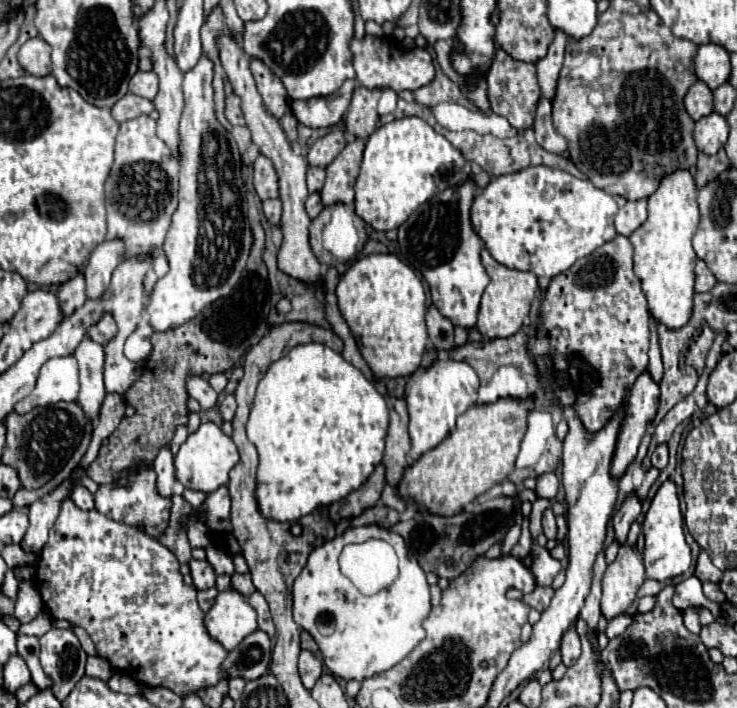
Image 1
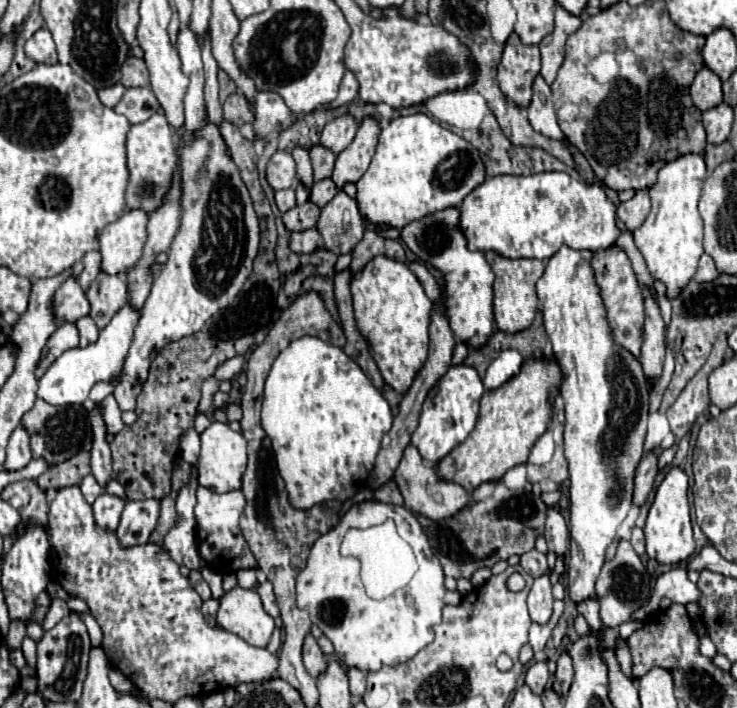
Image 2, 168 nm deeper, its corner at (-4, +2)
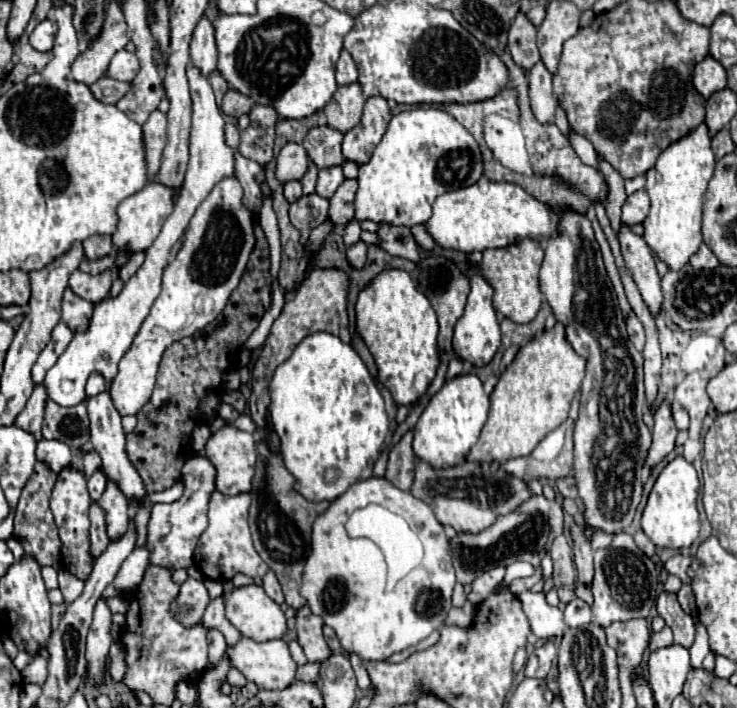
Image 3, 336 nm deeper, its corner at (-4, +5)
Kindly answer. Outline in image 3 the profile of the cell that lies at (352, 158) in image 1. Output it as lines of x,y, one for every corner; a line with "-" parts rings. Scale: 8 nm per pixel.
370,97
364,105
362,121
344,135
344,143
342,143
344,159
352,159
356,163
368,163
390,119
392,113
388,101
384,97

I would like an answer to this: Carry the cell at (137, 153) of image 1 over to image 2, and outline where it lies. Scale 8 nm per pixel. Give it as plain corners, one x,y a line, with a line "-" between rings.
154,114
146,122
134,124
126,136
126,158
128,158
128,188
126,188
126,210
144,210
152,214
164,204
168,190
172,188
172,176
178,166
174,132
166,122
164,114

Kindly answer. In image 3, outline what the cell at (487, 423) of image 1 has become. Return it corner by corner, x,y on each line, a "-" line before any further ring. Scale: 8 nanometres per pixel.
562,323
524,343
516,359
500,375
492,395
488,421
480,433
478,443
472,447
468,461
498,461
504,463
512,457
526,457
534,447
568,417
570,403
580,391
586,373
586,359
578,355
566,339

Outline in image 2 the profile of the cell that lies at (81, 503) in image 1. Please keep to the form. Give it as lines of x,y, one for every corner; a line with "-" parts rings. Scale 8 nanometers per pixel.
86,476
82,480
82,484
80,484
80,490
82,490
82,494
84,494
84,498
86,498
88,504
92,504
96,500
96,496
100,496
104,492
104,488
96,482
94,476

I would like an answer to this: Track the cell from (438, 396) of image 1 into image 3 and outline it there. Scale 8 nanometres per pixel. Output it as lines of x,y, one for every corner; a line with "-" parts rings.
460,375
456,379
452,379
450,383
446,381
444,387
430,399
428,407
424,409
424,413
420,415
416,427
414,427
414,453
418,459
426,461
428,465
432,465
434,469
448,469
448,467
456,467
460,463
466,461
468,451
472,449
472,445
478,441
480,431
486,423
488,417
488,395
482,389
482,381
476,375

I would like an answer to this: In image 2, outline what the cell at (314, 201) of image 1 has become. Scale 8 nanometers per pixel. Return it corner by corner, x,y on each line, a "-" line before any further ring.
330,178
326,180
320,180
312,186
312,192
310,192
310,202
314,202
316,206
324,208
334,196
338,194
338,188
334,186
334,182

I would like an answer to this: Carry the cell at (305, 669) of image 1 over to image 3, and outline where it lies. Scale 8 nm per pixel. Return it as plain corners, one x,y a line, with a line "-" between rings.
308,605
298,609
296,633
298,633
298,643
302,645
308,661
326,661
332,655
322,635
322,627
324,627
322,617
314,615

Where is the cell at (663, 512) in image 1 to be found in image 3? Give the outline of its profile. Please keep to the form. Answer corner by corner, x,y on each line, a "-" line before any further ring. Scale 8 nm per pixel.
678,455
662,469
642,513
642,529
652,539
654,545
680,549
680,547
690,547
694,543
700,531
700,517
696,509
698,491
700,491
698,473
694,465
688,463
682,455

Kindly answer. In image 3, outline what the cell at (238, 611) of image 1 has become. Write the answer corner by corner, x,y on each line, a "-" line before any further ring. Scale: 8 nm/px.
246,585
234,589
226,599
228,621
254,641
282,639
286,633
286,617
278,603
274,603
260,585

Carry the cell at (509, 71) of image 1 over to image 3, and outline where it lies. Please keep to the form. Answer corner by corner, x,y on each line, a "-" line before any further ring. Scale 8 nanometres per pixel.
518,13
512,23
512,29
508,33
508,49
514,61
524,71
530,71
530,67
540,61
540,53
536,47
536,27
524,13

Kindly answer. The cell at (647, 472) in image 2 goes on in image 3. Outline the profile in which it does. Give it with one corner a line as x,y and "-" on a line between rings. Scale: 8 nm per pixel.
664,399
658,409
654,411
654,429
652,429
652,447
648,451
648,459
646,463
650,467
654,467
656,463
660,463
672,449
674,449
674,441
676,441
678,429
674,425
672,419
672,407
670,401

